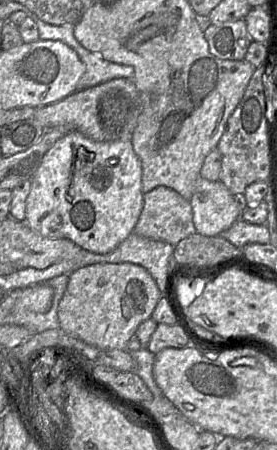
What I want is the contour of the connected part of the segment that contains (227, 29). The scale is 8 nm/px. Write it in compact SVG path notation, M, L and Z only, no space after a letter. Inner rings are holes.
M244 19L228 21L222 24L210 24L204 21L204 37L210 52L220 59L244 60L253 41L247 32Z

